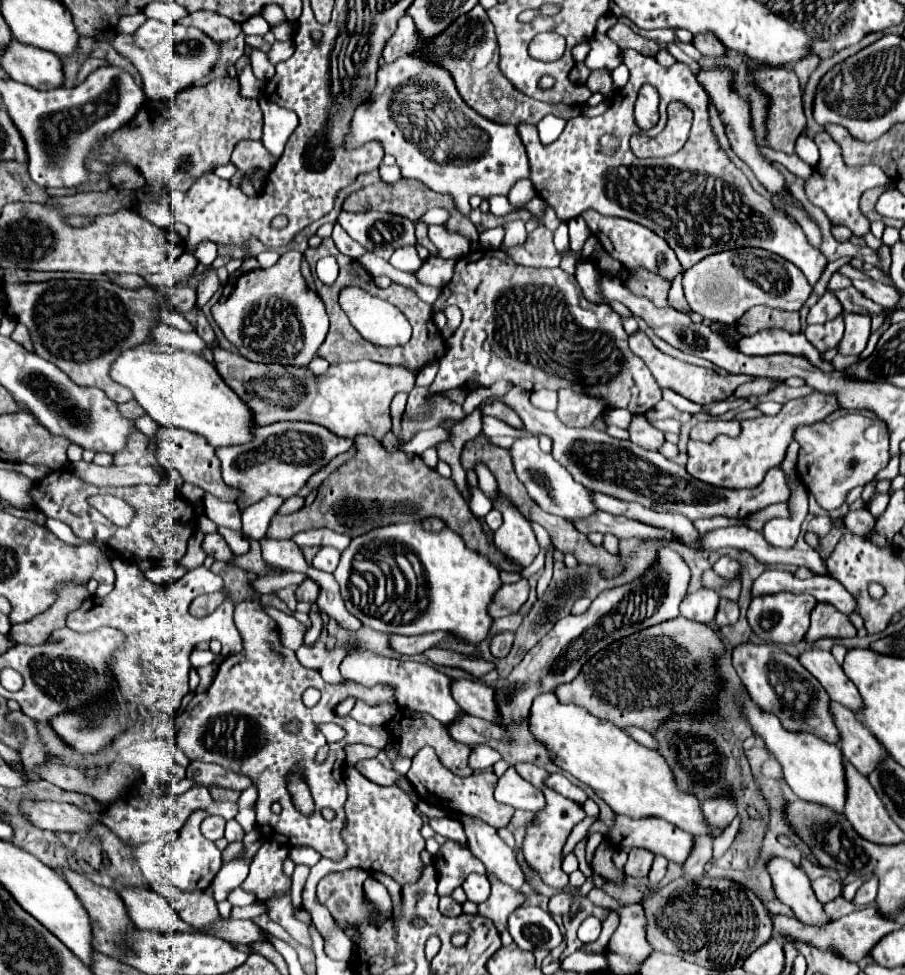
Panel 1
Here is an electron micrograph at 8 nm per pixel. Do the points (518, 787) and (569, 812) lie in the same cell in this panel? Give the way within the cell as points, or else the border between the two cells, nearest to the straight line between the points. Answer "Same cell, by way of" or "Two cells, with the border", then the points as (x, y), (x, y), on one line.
Two cells, with the border (514, 767), (524, 780), (536, 785), (536, 788), (542, 790), (546, 797), (546, 807), (543, 811), (535, 813)

